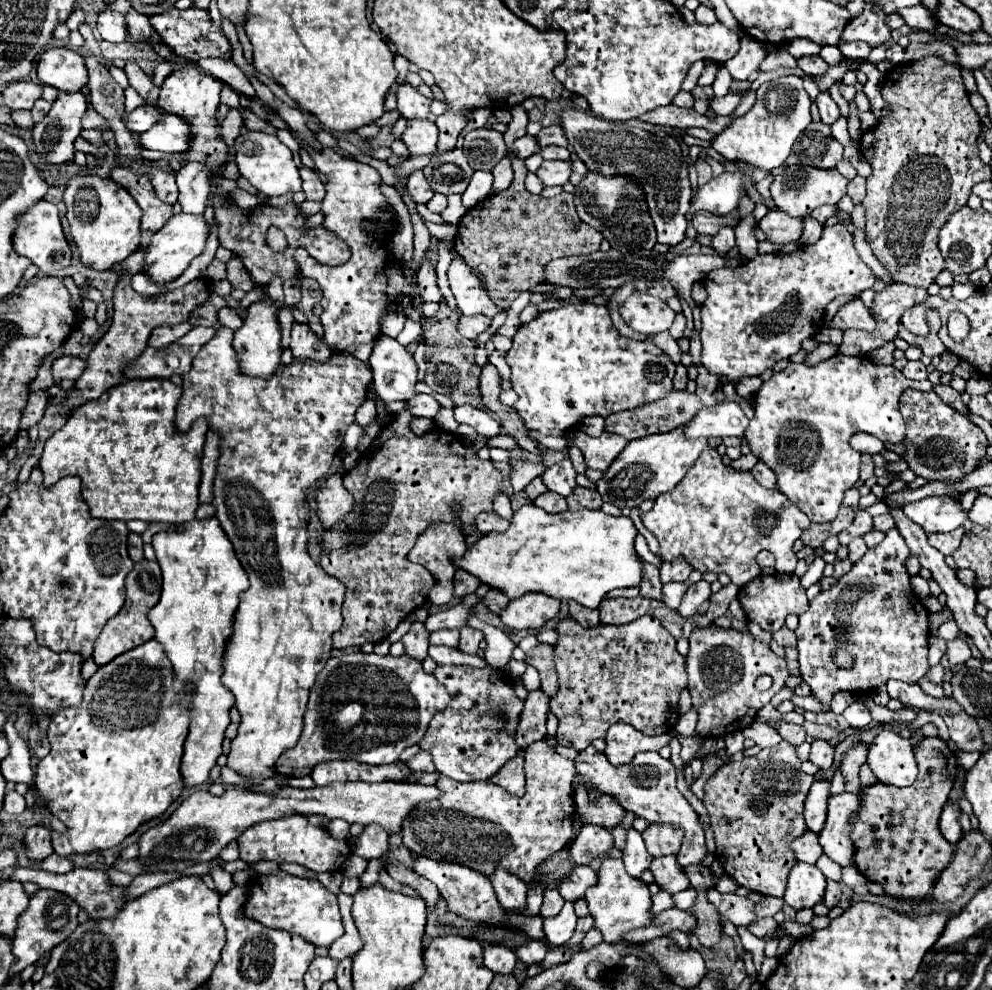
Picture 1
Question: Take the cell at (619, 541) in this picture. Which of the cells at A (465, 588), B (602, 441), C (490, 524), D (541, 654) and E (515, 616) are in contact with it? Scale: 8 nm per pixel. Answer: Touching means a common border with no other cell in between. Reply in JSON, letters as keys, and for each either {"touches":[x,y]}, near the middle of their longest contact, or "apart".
{"A":{"touches":[470,573]},"B":"apart","C":{"touches":[498,532]},"D":"apart","E":{"touches":[538,591]}}

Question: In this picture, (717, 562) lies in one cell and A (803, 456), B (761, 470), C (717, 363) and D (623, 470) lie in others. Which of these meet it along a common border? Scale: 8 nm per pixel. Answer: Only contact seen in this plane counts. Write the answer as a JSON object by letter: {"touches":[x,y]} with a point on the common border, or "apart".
{"A":{"touches":[794,504]},"B":{"touches":[760,483]},"C":"apart","D":{"touches":[684,475]}}

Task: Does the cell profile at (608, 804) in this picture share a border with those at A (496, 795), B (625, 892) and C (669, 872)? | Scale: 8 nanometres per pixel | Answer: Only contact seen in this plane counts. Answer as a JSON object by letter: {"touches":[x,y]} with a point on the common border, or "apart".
{"A":{"touches":[573,797]},"B":"apart","C":"apart"}

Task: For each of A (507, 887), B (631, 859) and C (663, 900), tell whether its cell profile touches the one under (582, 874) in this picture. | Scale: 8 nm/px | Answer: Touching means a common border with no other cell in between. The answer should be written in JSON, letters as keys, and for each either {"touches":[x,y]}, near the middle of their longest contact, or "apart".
{"A":"apart","B":"apart","C":"apart"}

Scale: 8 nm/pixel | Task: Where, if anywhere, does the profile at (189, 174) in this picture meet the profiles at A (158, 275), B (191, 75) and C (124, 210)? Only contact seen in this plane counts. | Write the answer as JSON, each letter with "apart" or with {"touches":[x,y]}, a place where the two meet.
{"A":{"touches":[192,213]},"B":{"touches":[194,160]},"C":"apart"}

